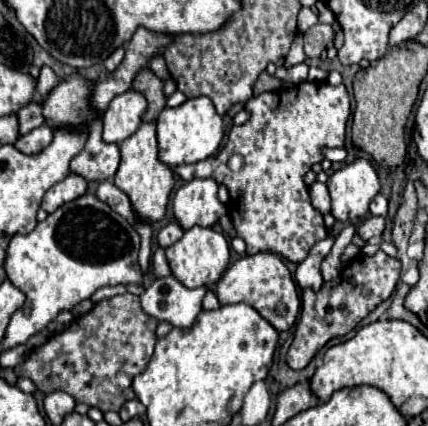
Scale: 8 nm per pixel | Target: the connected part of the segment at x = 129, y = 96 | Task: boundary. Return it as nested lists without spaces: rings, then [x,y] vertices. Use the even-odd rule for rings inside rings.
[[[126,91],[122,95],[116,95],[102,117],[104,125],[102,139],[106,143],[120,145],[126,137],[130,137],[138,129],[144,111],[146,111],[144,95],[136,91]]]

